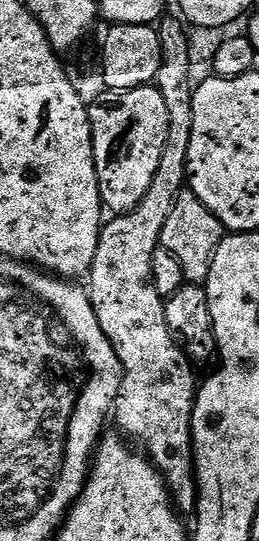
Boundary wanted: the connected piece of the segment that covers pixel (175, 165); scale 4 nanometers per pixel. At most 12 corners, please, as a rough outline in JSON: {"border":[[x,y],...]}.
{"border":[[163,19],[154,184],[103,223],[86,278],[124,365],[117,418],[196,508],[194,363],[152,261],[188,181],[194,55]]}

